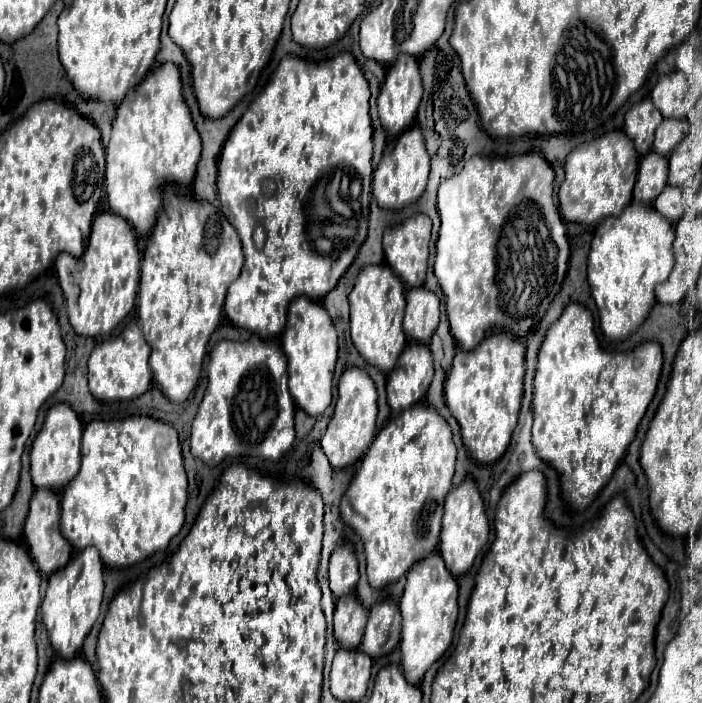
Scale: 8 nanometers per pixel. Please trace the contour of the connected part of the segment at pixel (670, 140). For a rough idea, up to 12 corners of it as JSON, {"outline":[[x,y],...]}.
{"outline":[[663,120],[653,152],[669,156],[685,138],[683,120]]}

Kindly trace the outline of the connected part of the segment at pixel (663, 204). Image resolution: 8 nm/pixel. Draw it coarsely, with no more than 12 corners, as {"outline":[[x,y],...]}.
{"outline":[[667,186],[655,210],[677,224],[685,212],[681,188]]}

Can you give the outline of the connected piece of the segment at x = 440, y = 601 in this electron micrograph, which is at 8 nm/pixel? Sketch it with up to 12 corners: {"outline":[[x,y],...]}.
{"outline":[[419,560],[399,600],[401,666],[419,686],[451,646],[457,580]]}

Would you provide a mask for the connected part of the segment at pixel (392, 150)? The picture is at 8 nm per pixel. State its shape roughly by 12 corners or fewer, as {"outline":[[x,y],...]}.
{"outline":[[417,126],[387,146],[371,190],[383,210],[417,202],[429,154]]}

